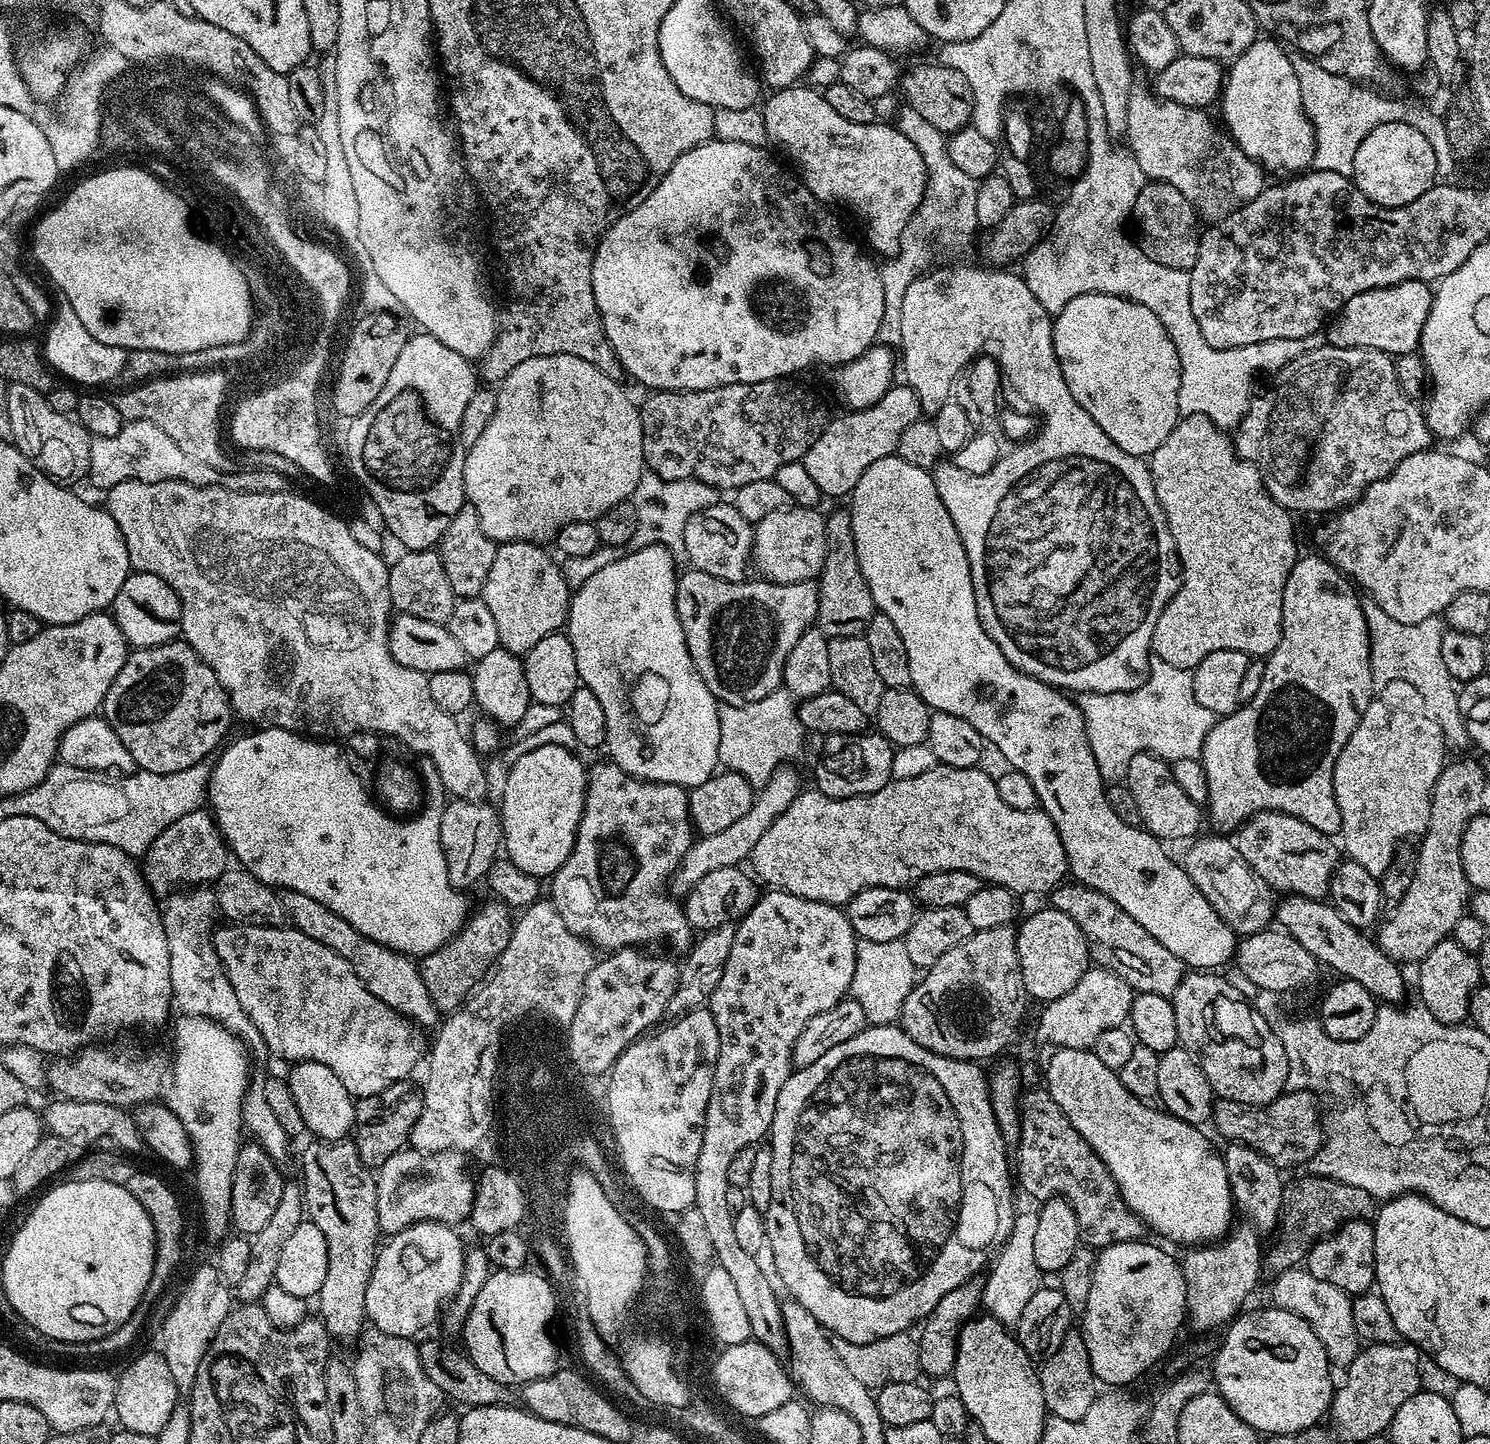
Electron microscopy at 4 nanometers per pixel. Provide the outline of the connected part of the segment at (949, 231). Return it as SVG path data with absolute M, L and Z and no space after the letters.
M907 106L901 107L901 112L894 119L895 127L900 129L914 146L918 146L918 154L922 154L922 162L926 166L928 184L924 188L927 207L932 207L932 212L936 215L936 236L940 240L945 240L948 244L960 244L963 240L968 240L972 236L972 231L977 231L976 222L976 199L975 181L970 178L970 174L965 174L954 166L954 162L948 153L948 142L945 133L939 132L918 110Z

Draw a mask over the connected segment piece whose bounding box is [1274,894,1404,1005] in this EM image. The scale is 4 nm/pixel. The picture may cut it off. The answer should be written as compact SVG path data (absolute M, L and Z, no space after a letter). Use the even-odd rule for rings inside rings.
M1285 895L1277 903L1275 923L1289 936L1293 936L1324 967L1333 968L1345 980L1359 982L1365 990L1385 1005L1399 1005L1404 999L1404 976L1401 965L1380 948L1375 939L1363 936L1357 925L1351 924L1331 903L1310 900L1305 896Z

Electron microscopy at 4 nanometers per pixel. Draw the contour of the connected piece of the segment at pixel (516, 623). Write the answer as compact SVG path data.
M519 540L499 545L494 554L494 566L486 576L482 598L494 614L498 626L500 647L518 657L534 650L542 638L561 631L568 618L570 585L561 565L548 557L547 547Z

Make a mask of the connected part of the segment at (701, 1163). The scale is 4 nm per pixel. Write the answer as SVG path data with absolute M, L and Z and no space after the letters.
M768 890L765 896L763 893L743 920L735 925L735 929L734 946L730 946L726 970L722 970L722 978L718 981L710 1001L710 1011L718 1026L720 1049L712 1075L712 1093L704 1114L704 1127L696 1158L694 1212L700 1215L700 1220L704 1223L702 1232L714 1253L715 1263L724 1268L726 1274L730 1274L730 1279L738 1290L742 1310L746 1310L746 1318L750 1322L751 1339L771 1345L775 1336L780 1338L784 1335L781 1303L776 1300L776 1292L772 1289L767 1274L760 1269L759 1259L735 1244L734 1212L733 1209L728 1209L730 1161L734 1154L738 1154L738 1150L752 1148L763 1136L765 1139L769 1135L776 1099L794 1071L792 1047L795 1040L815 1016L836 1007L849 995L854 978L858 937L850 926L847 915L837 905L807 900L779 890Z

